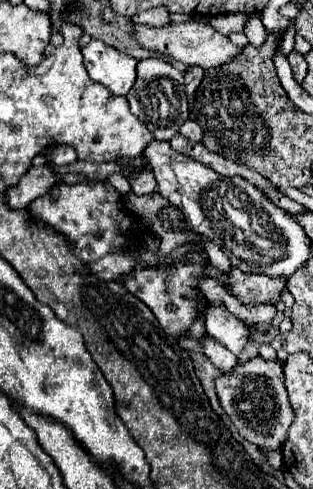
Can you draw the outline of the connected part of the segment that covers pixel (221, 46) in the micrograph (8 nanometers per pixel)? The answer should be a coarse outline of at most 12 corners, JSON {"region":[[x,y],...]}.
{"region":[[206,22],[136,26],[146,50],[204,70],[240,54]]}

